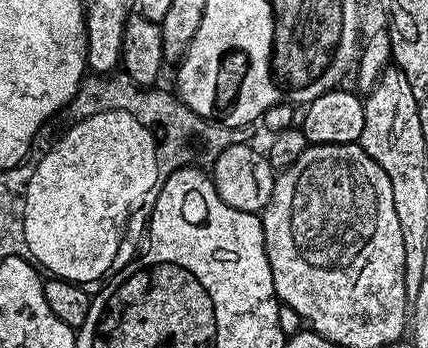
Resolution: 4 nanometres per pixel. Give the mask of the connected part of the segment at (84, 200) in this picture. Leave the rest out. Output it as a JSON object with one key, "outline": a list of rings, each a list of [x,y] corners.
{"outline":[[[110,109],[86,124],[70,126],[66,132],[36,163],[31,178],[26,178],[23,227],[30,256],[47,268],[51,277],[75,281],[80,273],[94,276],[106,269],[109,255],[95,239],[105,241],[114,236],[121,211],[138,203],[151,189],[156,165],[151,137],[134,112]]]}

